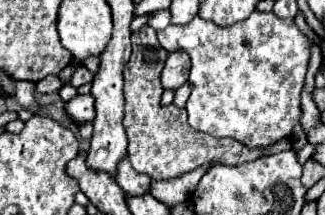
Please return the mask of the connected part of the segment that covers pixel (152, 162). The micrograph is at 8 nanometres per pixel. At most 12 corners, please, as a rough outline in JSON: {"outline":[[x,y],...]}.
{"outline":[[151,25],[125,65],[127,159],[153,181],[289,151],[201,133],[161,105],[167,53]]}

